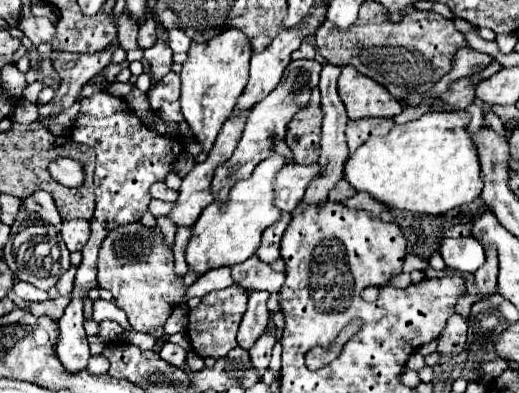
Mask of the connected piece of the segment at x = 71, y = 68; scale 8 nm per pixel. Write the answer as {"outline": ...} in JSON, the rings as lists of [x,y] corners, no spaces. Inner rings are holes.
{"outline":[[[114,41],[114,45],[110,45],[110,49],[98,53],[98,55],[52,51],[48,55],[48,59],[52,61],[52,65],[62,81],[60,81],[60,87],[58,87],[54,99],[46,105],[38,105],[40,119],[58,115],[60,111],[68,109],[78,99],[80,89],[110,63],[110,57],[116,47],[118,47],[118,41]]]}

